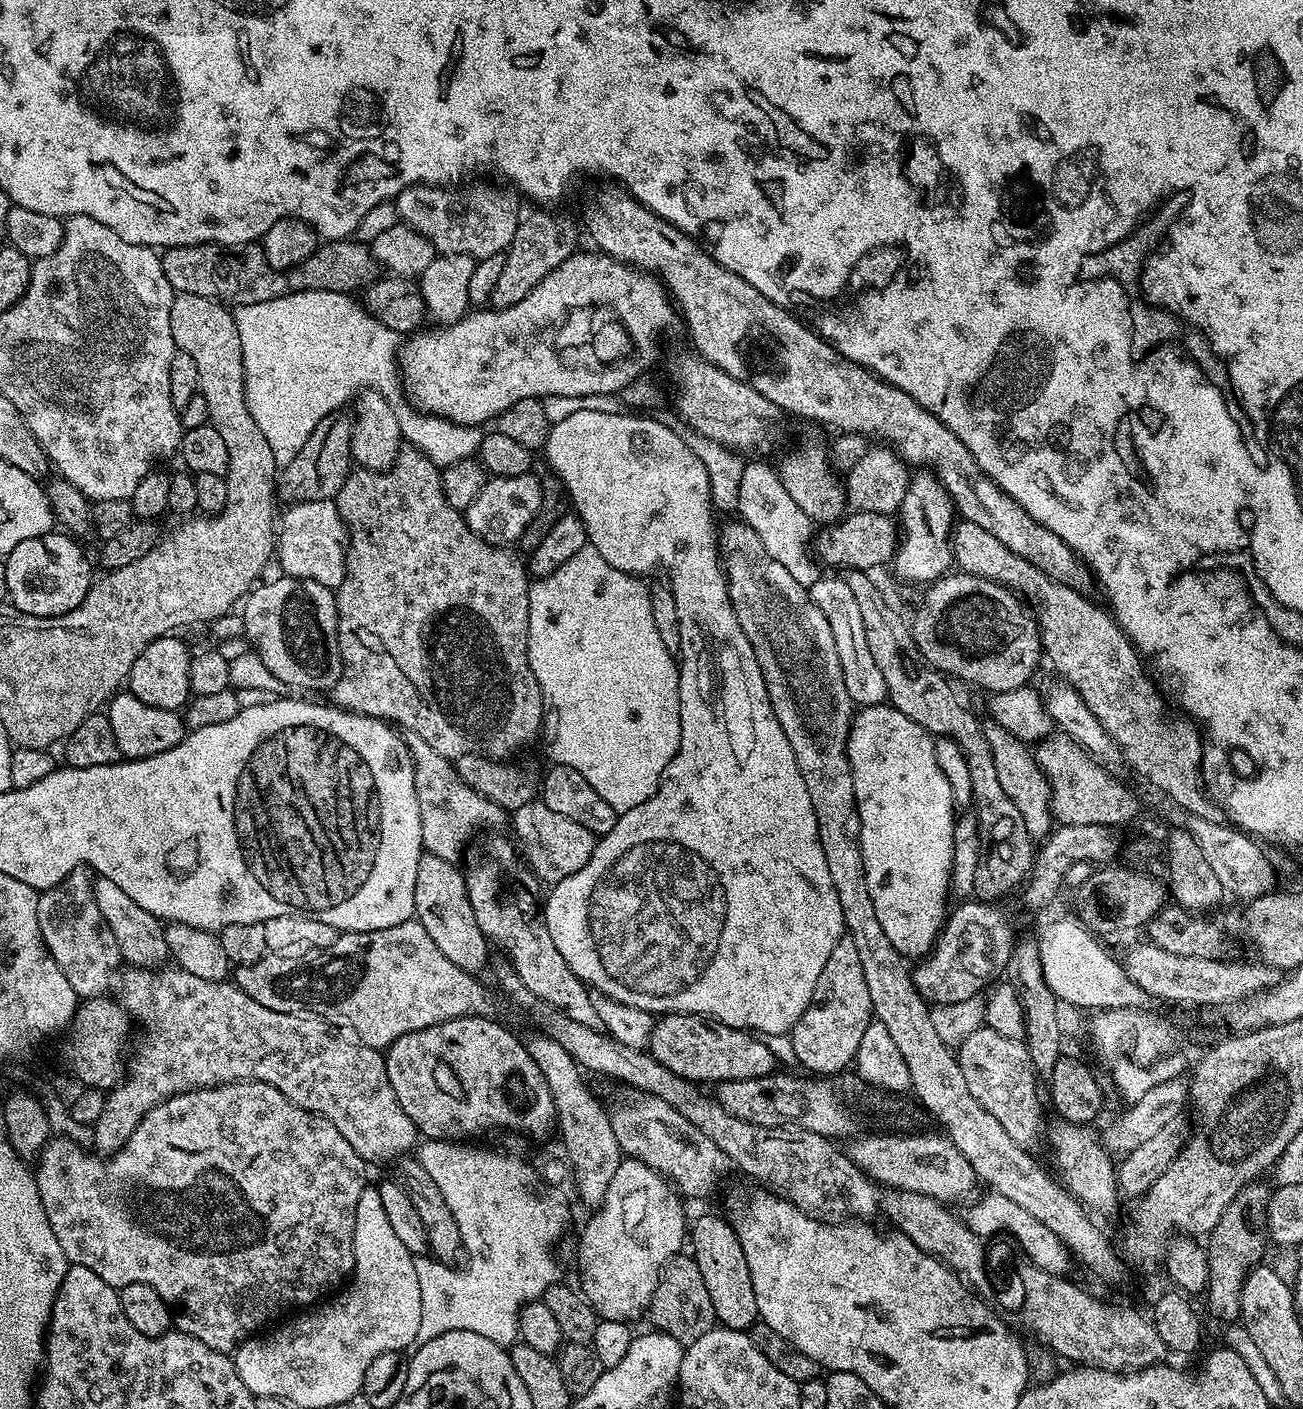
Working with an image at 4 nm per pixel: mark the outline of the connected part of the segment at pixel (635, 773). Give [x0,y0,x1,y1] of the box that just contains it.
[528,554,680,813]

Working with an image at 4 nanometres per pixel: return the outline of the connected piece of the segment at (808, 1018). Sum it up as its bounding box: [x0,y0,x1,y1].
[790,934,874,1078]

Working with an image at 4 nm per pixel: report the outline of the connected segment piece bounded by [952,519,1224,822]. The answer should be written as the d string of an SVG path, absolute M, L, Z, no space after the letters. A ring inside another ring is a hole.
M961 519L952 530L952 554L954 564L961 572L969 572L972 576L981 576L1001 584L1003 588L1011 588L1017 596L1023 598L1038 613L1040 626L1040 642L1043 655L1056 667L1055 675L1064 679L1067 684L1078 690L1086 706L1104 726L1106 732L1113 738L1121 749L1123 761L1130 764L1137 774L1150 782L1160 791L1168 794L1173 805L1180 806L1192 815L1198 815L1206 820L1219 822L1223 812L1206 793L1203 778L1204 748L1203 735L1187 719L1173 724L1172 728L1166 720L1164 700L1160 696L1159 687L1144 674L1143 661L1139 653L1129 642L1128 636L1121 630L1120 625L1113 619L1105 607L1096 606L1081 589L1071 588L1054 578L1050 578L1038 566L1034 566L1026 558L1014 554L994 534L982 530L982 526L974 526L974 522Z

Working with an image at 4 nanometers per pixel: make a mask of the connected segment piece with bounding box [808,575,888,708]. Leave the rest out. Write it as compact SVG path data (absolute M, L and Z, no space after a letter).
M825 575L814 582L808 589L808 596L822 610L834 632L834 646L838 648L838 662L842 664L842 682L846 682L846 694L850 694L853 705L869 708L887 701L888 691L882 678L882 670L874 662L870 654L870 646L866 646L866 630L862 627L862 614L858 610L858 601L850 586L846 586L843 578Z

